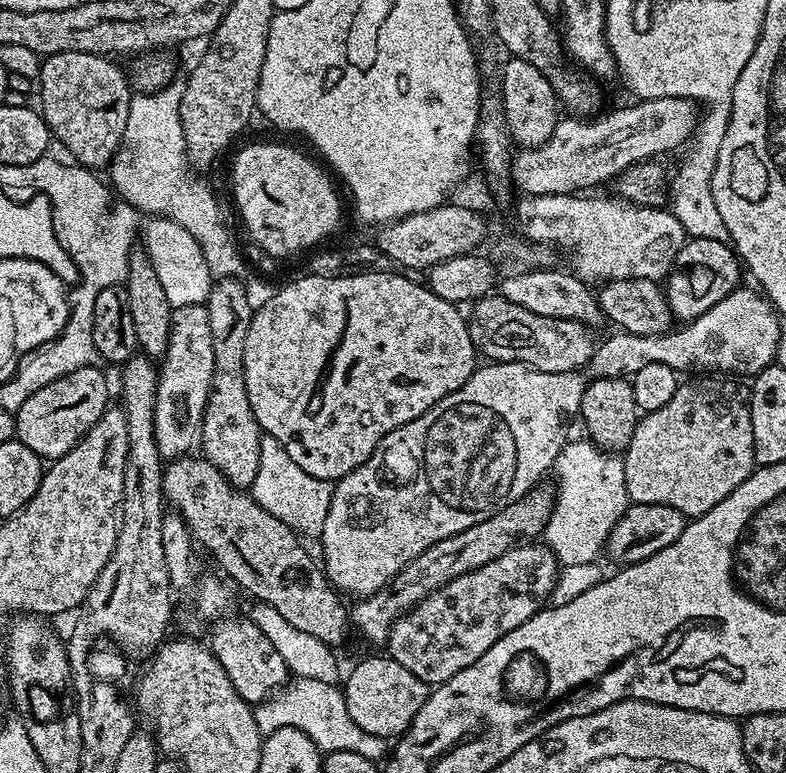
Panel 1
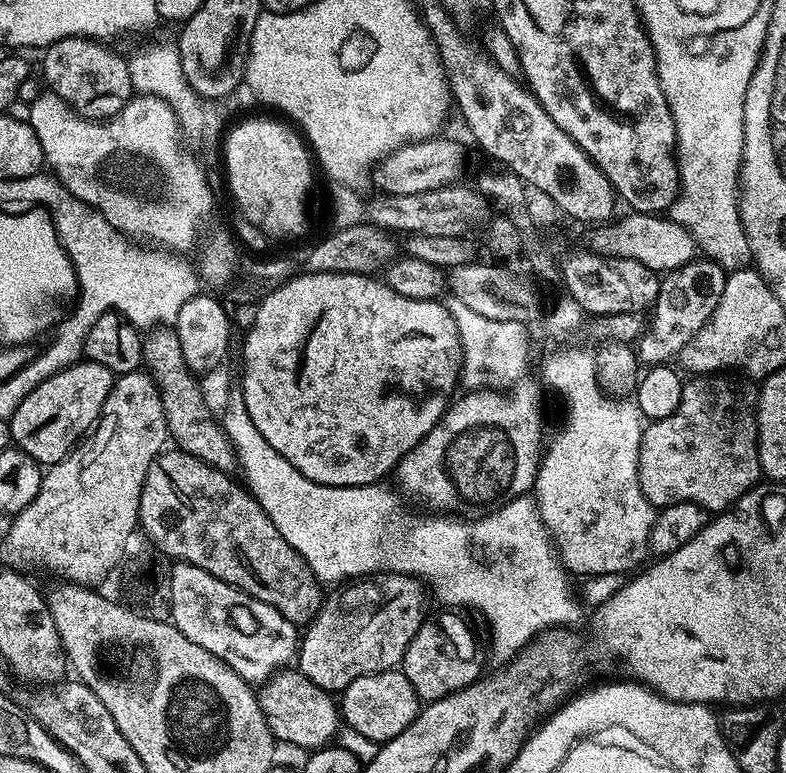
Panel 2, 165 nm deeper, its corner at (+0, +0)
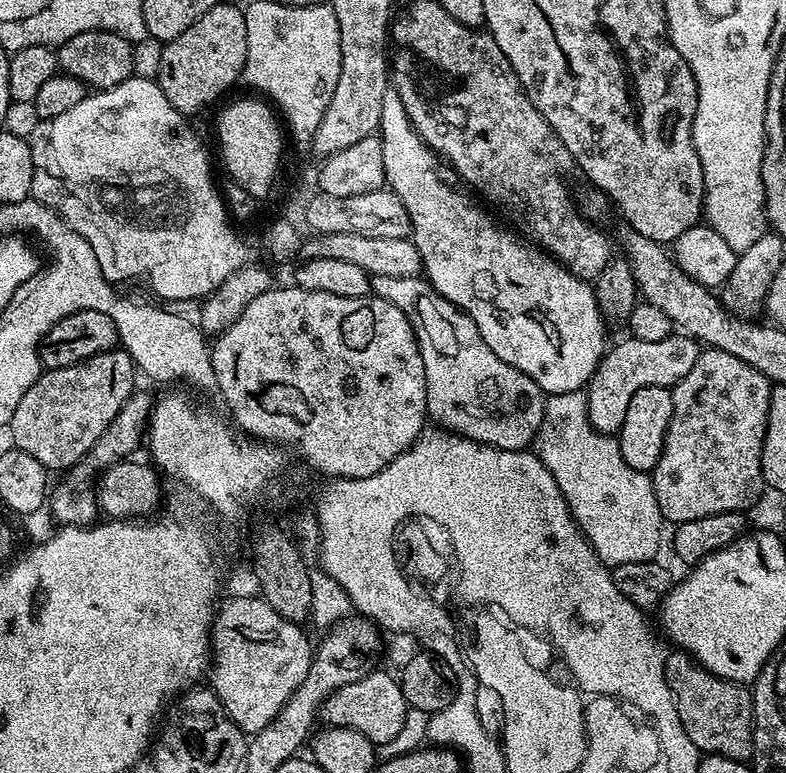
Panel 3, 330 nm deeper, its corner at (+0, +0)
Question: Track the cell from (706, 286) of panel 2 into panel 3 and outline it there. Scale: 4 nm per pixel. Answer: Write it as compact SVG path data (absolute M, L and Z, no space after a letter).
M673 334L664 340L627 339L600 357L586 386L589 420L600 433L617 433L626 418L626 406L630 406L630 398L638 390L654 384L675 386L694 366L698 355L697 341L684 334Z

